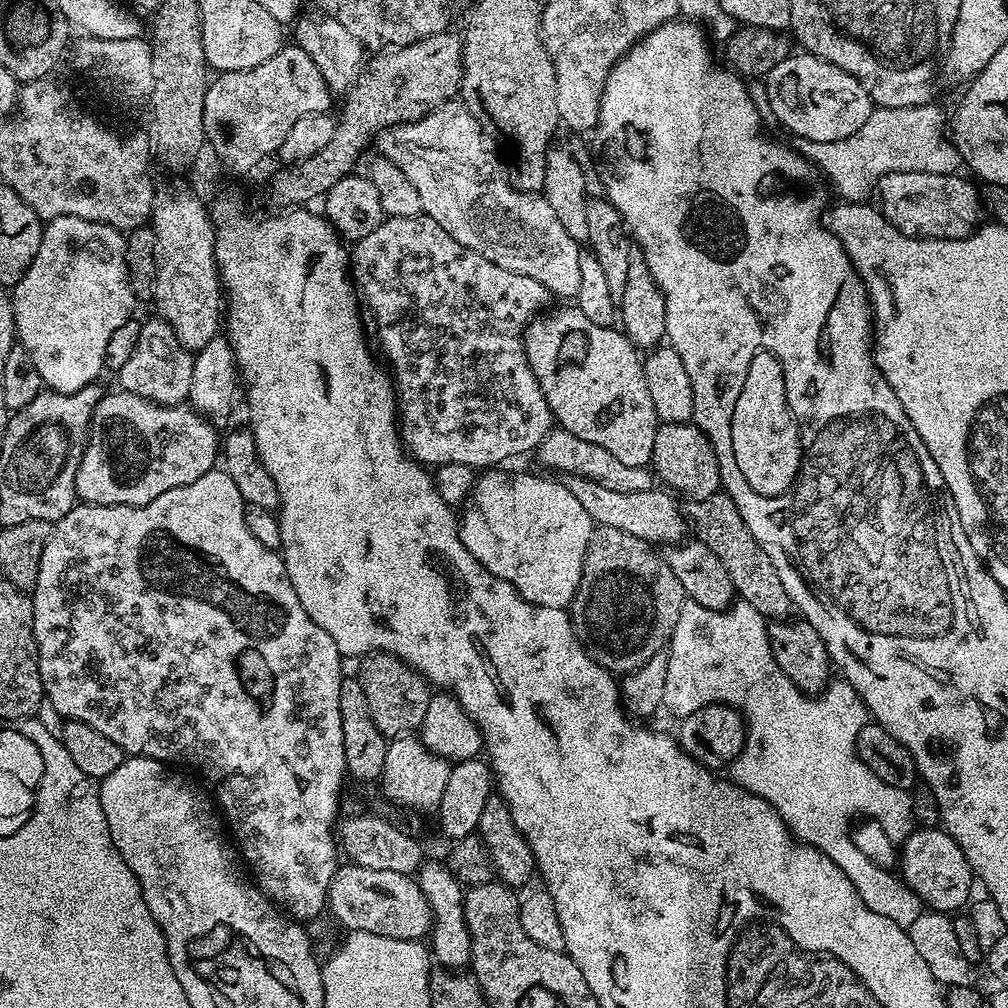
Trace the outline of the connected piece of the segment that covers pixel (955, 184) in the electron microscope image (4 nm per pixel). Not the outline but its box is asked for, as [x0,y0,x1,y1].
[878,172,982,240]

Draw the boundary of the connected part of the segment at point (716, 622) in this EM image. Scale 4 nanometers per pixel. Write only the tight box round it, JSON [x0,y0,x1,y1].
[663,602,870,842]

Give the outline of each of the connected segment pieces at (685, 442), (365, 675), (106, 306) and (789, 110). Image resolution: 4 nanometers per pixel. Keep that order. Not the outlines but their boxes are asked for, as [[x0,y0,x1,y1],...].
[[650,422,722,501],[358,652,433,738],[10,216,134,392],[768,51,874,146]]

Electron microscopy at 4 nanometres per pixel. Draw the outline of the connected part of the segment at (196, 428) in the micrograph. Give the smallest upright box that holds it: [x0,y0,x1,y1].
[76,391,222,506]

